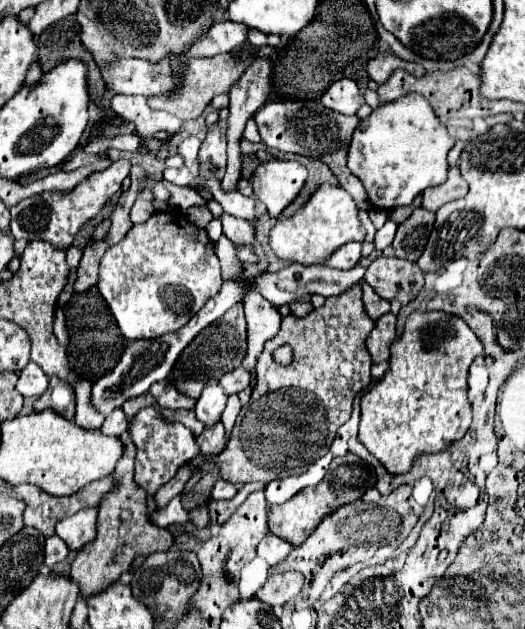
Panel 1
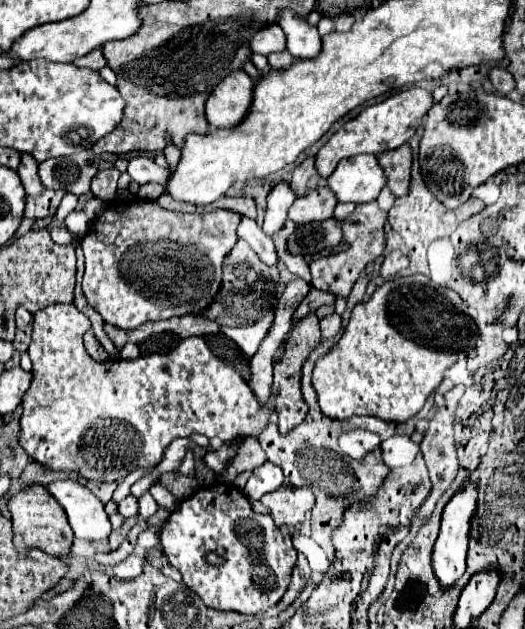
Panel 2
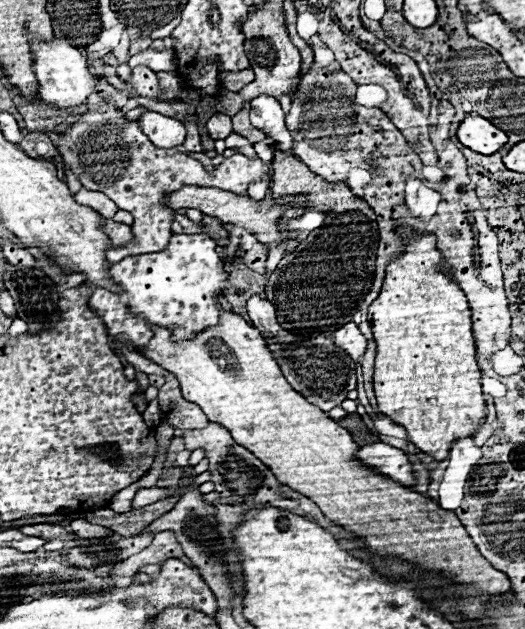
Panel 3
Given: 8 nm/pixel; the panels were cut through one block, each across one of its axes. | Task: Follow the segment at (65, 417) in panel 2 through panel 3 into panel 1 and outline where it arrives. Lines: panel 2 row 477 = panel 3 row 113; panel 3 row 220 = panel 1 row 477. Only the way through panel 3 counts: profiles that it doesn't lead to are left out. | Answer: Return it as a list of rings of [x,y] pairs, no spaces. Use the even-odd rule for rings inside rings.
[[[154,408],[140,410],[134,418],[134,422],[130,422],[128,430],[132,434],[136,448],[138,448],[134,482],[138,488],[142,488],[148,494],[148,510],[152,510],[156,490],[162,484],[166,484],[186,460],[192,460],[194,456],[198,456],[198,446],[196,446],[196,440],[188,428],[184,428],[182,424],[164,424],[160,414]]]

